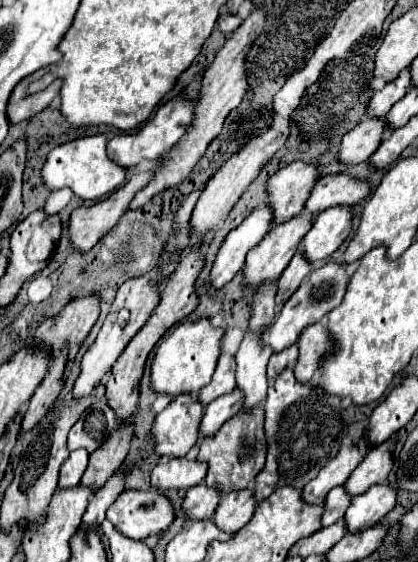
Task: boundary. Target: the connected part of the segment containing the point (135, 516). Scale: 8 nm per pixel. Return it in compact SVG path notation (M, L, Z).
M124 490L116 502L108 508L106 518L116 530L122 530L126 538L144 540L150 534L158 534L174 520L170 500L158 490Z

